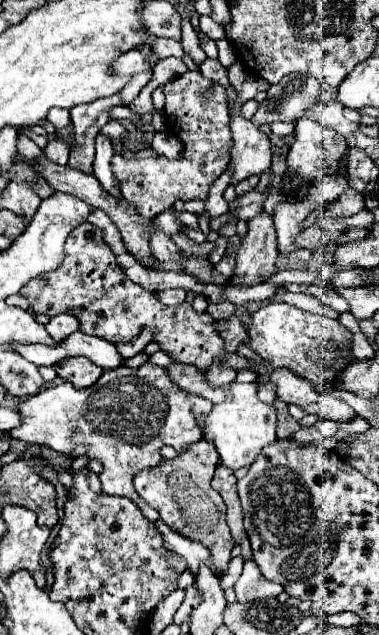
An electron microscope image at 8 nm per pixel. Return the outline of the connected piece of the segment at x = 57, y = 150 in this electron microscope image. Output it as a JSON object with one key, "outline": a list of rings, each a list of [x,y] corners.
{"outline":[[[53,140],[53,142],[49,142],[49,144],[45,146],[45,156],[47,156],[51,162],[55,162],[55,164],[65,166],[65,164],[67,164],[67,158],[69,158],[69,146],[67,146],[67,142],[63,142],[63,140]]]}

